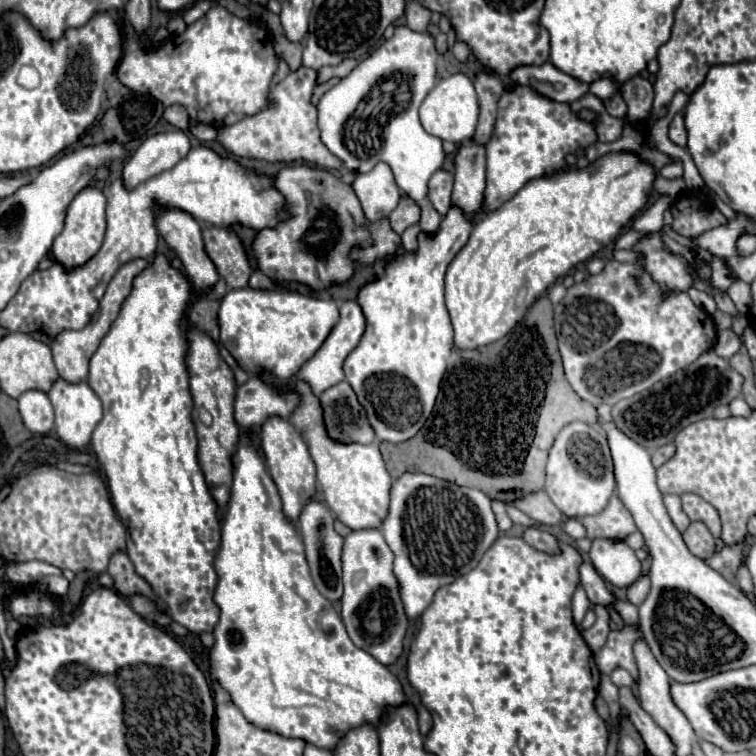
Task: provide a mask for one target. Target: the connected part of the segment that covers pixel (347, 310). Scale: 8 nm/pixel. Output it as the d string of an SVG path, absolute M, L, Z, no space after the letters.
M345 301L345 303L341 305L339 325L335 325L335 329L331 331L331 337L327 337L327 341L321 345L319 353L315 353L315 357L311 357L311 361L307 361L307 365L303 365L303 369L301 369L291 381L295 381L295 379L307 381L307 383L315 389L317 395L321 395L321 393L327 391L329 387L341 383L341 381L345 379L341 365L343 365L345 357L359 345L363 333L365 333L365 315L363 315L363 311L361 311L361 305L359 305L357 301Z

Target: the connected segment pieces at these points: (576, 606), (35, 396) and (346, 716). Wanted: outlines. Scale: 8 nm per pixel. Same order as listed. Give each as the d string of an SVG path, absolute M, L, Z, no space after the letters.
M577 587L575 595L573 595L573 621L577 623L577 627L581 629L581 619L587 613L587 609L591 607L591 603L587 601L587 595L583 593L581 587Z
M27 391L19 399L19 415L23 419L23 425L33 435L47 435L53 429L53 407L45 393L39 391Z
M247 433L239 437L231 463L231 497L223 515L221 543L215 555L219 575L215 603L221 609L221 617L213 631L215 645L209 655L211 677L231 693L231 701L253 725L283 737L299 737L311 745L333 749L349 729L363 723L377 725L387 705L405 703L403 689L385 665L349 639L335 607L315 589L297 525L285 517L279 491Z

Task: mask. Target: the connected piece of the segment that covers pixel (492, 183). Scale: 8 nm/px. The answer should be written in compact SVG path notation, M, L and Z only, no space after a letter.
M515 85L499 99L499 113L491 141L487 143L485 209L497 209L509 201L527 181L565 169L565 155L595 143L595 127L579 121L569 105L541 97L529 87Z

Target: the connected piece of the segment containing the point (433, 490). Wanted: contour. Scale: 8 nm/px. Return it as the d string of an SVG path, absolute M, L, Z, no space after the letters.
M403 473L399 479L393 481L389 513L383 519L381 531L385 535L389 549L395 555L393 573L399 583L399 595L407 619L417 619L429 607L439 587L449 585L457 577L469 573L481 561L481 557L493 545L493 541L499 537L497 519L491 509L491 497L487 497L479 489L459 487L455 483L425 473Z

